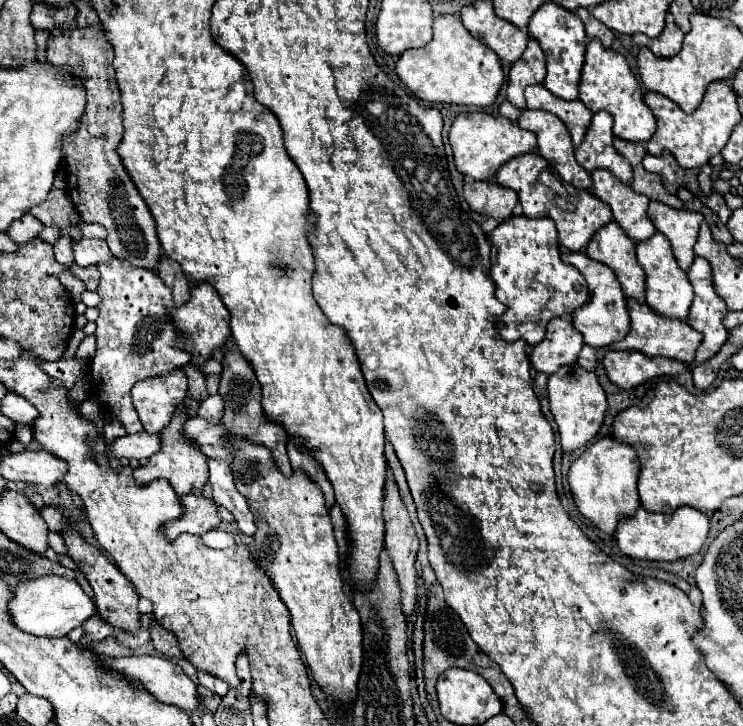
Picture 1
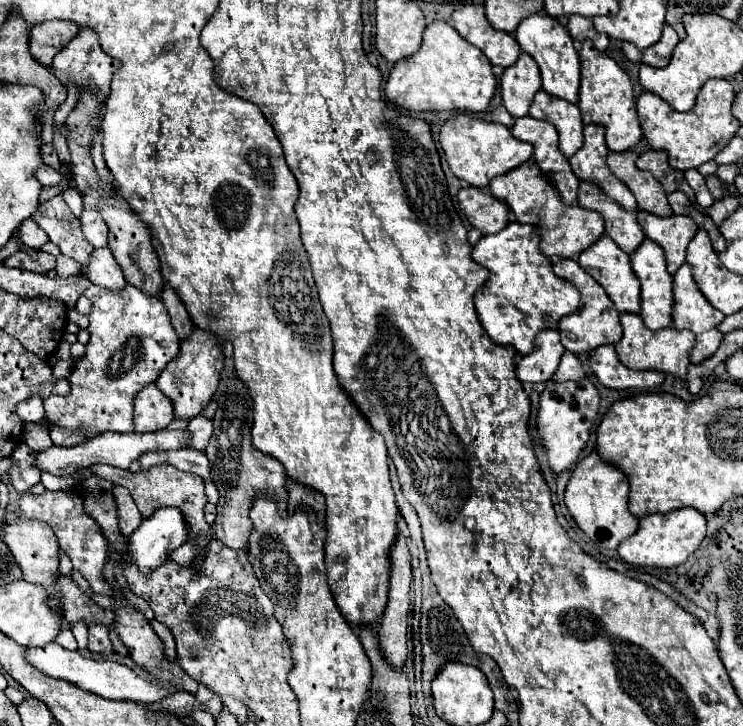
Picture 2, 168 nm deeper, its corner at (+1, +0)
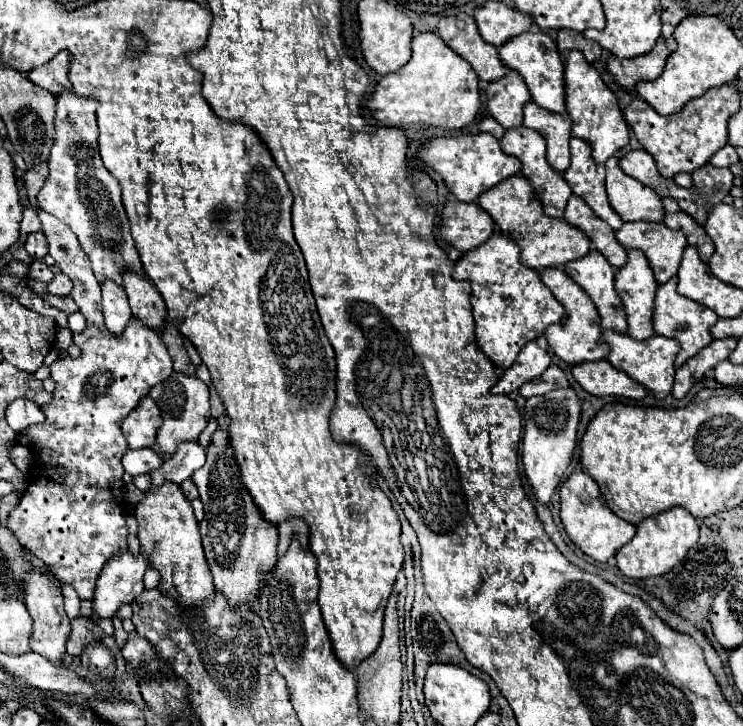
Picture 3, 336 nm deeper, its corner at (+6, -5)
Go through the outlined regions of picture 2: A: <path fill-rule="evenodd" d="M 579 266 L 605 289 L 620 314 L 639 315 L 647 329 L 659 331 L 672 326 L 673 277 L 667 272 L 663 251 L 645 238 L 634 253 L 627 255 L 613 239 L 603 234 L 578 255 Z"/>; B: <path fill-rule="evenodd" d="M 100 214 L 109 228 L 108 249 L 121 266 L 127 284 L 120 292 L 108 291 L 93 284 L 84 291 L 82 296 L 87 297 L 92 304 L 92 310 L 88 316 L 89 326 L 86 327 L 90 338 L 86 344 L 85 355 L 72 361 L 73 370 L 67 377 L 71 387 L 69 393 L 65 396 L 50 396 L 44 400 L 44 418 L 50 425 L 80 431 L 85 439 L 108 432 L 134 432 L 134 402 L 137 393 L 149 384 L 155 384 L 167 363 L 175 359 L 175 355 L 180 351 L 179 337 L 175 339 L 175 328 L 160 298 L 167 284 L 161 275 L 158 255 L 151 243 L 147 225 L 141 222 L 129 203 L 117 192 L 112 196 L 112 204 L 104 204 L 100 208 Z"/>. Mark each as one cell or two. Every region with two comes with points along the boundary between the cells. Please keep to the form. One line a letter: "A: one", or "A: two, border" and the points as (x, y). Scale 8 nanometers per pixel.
A: two, border (630, 256), (629, 263), (640, 288), (638, 314)
B: two, border (127, 284), (136, 286), (144, 293), (159, 296)

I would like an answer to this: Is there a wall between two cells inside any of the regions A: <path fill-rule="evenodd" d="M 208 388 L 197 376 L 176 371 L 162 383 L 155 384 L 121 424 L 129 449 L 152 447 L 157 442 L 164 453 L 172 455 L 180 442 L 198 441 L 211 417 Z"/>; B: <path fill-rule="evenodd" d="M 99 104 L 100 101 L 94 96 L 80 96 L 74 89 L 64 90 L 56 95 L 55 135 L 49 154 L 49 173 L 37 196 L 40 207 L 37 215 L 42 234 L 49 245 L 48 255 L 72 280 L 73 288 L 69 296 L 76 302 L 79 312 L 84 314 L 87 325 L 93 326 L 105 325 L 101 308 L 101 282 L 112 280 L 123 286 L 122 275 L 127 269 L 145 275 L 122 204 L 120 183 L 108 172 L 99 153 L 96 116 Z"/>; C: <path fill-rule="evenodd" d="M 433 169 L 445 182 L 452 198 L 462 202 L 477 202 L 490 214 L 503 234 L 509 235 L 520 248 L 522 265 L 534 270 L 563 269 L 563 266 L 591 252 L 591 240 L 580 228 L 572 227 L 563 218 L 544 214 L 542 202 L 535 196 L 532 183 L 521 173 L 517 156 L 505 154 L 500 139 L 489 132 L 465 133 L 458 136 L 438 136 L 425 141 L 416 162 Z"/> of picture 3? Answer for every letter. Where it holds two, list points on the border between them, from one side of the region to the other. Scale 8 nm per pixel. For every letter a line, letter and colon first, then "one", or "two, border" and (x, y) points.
A: two, border (149, 395), (157, 405), (161, 415), (161, 423), (156, 431), (156, 441)
B: two, border (40, 209), (52, 213), (69, 227), (88, 256), (93, 274), (100, 282)
C: two, border (520, 173), (509, 175), (486, 189), (476, 201)

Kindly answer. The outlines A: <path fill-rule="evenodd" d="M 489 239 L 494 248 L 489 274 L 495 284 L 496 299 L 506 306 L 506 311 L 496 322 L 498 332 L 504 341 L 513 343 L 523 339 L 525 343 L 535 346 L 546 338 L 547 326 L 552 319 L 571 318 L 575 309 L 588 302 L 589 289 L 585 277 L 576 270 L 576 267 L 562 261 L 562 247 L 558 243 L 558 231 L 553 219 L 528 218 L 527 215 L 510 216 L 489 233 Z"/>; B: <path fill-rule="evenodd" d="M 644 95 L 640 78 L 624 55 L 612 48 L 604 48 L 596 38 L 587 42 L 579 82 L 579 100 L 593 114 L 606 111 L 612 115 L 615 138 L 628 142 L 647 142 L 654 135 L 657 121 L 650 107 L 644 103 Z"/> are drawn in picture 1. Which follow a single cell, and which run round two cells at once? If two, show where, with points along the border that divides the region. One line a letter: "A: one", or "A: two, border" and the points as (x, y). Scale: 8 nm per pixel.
A: one
B: one

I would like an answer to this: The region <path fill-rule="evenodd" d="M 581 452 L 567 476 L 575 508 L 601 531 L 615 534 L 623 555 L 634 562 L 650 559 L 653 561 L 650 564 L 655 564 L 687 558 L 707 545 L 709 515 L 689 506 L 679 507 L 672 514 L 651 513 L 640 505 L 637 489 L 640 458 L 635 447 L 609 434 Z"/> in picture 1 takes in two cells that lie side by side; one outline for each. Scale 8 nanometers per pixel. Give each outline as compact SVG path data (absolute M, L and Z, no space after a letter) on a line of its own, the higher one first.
M609 434L586 446L581 452L572 463L567 476L575 508L586 519L595 523L601 531L615 534L620 519L634 515L640 506L637 489L640 475L638 451L632 445Z
M640 505L634 515L624 516L620 519L616 528L615 538L623 555L633 558L634 562L642 562L638 559L650 559L650 561L653 561L650 564L655 564L657 562L669 562L687 558L702 551L702 547L707 545L708 530L709 515L697 511L694 507L683 506L673 511L672 514L662 514L651 513Z

